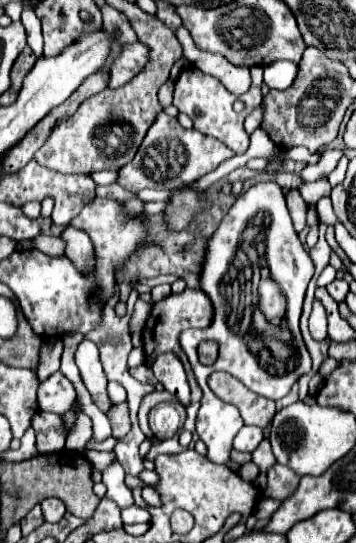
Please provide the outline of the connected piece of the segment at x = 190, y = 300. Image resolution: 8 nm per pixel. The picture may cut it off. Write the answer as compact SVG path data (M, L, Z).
M186 288L182 294L170 294L164 300L152 304L152 312L150 312L150 316L146 320L146 326L142 331L143 348L146 356L148 356L146 366L150 366L152 360L156 358L156 354L160 354L160 352L174 352L182 360L182 364L186 368L186 374L188 374L188 382L192 384L192 402L200 402L202 390L200 390L200 386L194 378L194 372L190 368L190 362L188 362L184 350L180 348L178 338L180 338L180 332L186 330L186 328L200 328L200 326L212 324L212 312L214 312L212 300L208 300L208 296L200 288L196 288L196 290Z

